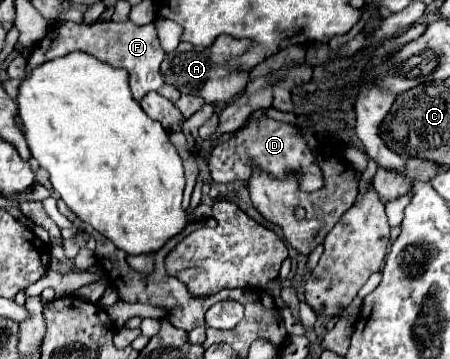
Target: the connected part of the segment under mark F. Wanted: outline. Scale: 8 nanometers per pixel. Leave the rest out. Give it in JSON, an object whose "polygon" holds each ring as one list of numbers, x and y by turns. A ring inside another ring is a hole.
{"polygon":[[64,22,58,30,50,30,48,36,32,48,32,54,28,58,26,72,30,72,34,66,54,60,58,56,64,56,66,52,82,50,88,54,94,54,102,62,108,62,116,68,126,68,130,74,130,88,134,94,134,100,138,102,144,94,150,90,160,90,164,86,164,76,160,72,160,64,164,60,164,50,158,42,154,24,136,26,134,22,98,22,98,24,76,24,76,22]]}

